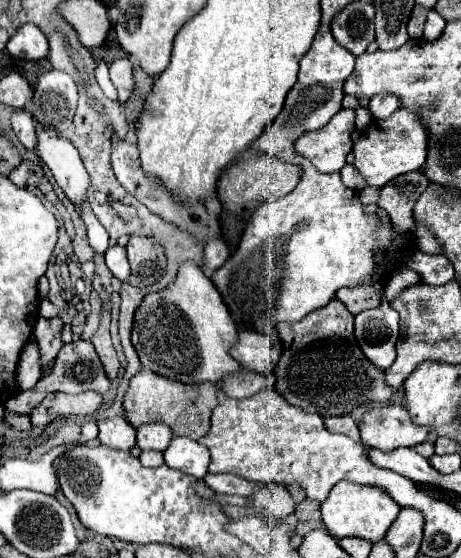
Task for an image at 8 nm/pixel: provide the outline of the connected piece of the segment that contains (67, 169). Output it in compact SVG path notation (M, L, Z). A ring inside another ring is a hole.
M38 128L38 156L52 170L54 180L66 198L76 210L82 210L88 204L90 178L72 142Z

